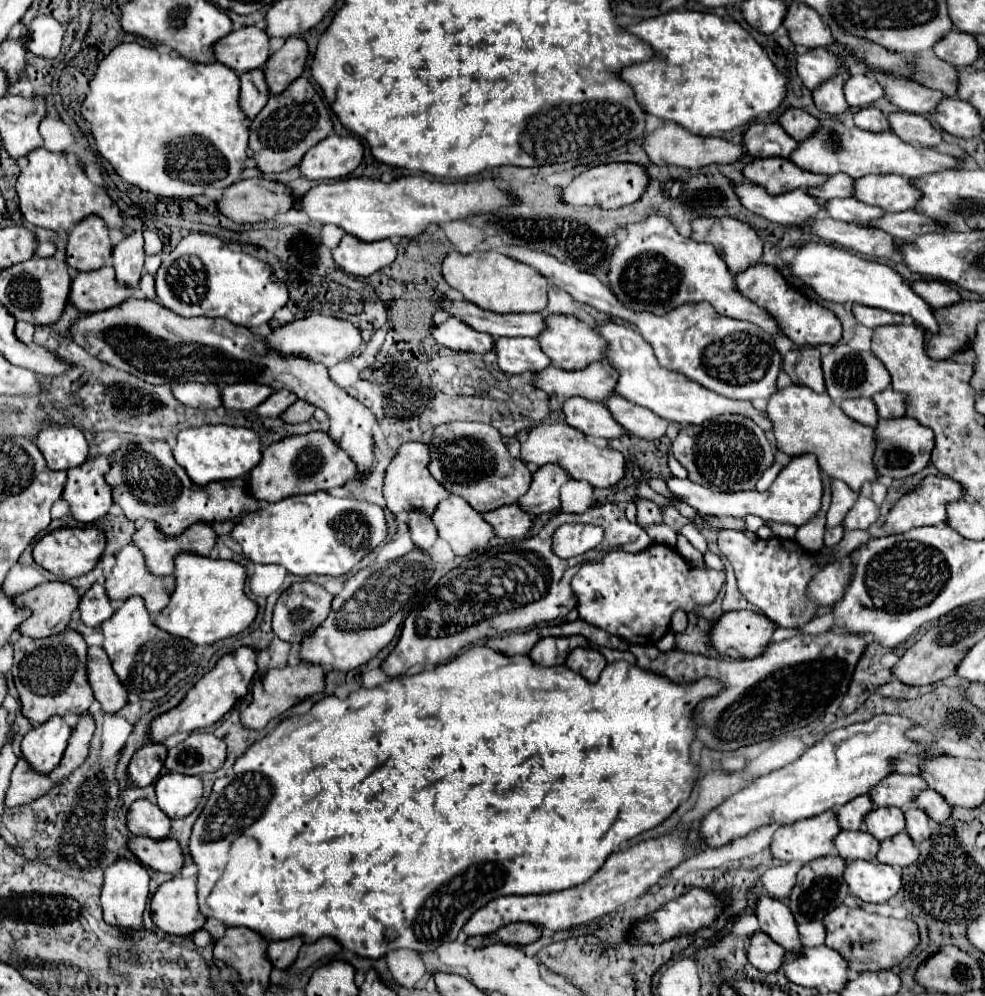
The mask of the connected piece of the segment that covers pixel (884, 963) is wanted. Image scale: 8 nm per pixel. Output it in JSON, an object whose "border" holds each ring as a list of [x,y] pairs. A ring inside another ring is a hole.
{"border":[[[844,904],[836,906],[830,914],[826,914],[824,926],[826,946],[834,948],[840,956],[844,956],[850,968],[856,972],[878,972],[894,968],[920,944],[920,932],[914,920],[886,918],[866,912],[862,908],[848,908]]]}

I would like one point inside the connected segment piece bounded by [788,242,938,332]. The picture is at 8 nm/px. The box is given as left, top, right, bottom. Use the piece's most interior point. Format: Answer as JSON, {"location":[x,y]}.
{"location":[835,274]}

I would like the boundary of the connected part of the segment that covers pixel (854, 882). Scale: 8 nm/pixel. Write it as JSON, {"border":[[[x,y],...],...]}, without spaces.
{"border":[[[866,860],[850,862],[844,872],[844,878],[856,898],[876,904],[888,902],[902,886],[902,872],[892,866],[880,862],[874,864]]]}

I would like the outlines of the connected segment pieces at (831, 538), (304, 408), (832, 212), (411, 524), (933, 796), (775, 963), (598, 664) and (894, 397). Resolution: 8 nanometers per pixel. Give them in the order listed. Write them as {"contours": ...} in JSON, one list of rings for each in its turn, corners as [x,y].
{"contours":[[[[842,524],[834,526],[834,528],[826,528],[826,534],[824,534],[824,544],[830,548],[830,546],[836,546],[844,536],[844,530],[842,530]]],[[[296,400],[294,406],[290,406],[286,412],[280,414],[280,418],[286,422],[286,424],[298,424],[298,422],[308,422],[314,414],[316,406],[314,404],[308,404],[304,400]]],[[[832,198],[824,204],[824,214],[842,222],[866,224],[866,222],[878,220],[878,216],[882,216],[884,212],[878,210],[878,206],[866,206],[856,198]]],[[[410,512],[408,516],[408,528],[410,528],[410,534],[412,534],[412,542],[416,548],[430,548],[438,534],[436,534],[436,528],[430,520],[430,516],[426,516],[424,512]]],[[[924,790],[920,796],[916,796],[914,804],[922,808],[934,822],[946,822],[952,814],[952,806],[934,790]]],[[[756,932],[750,938],[748,960],[760,972],[766,972],[766,974],[778,972],[780,966],[782,966],[782,962],[784,962],[784,956],[786,956],[786,950],[782,950],[782,946],[778,946],[768,934]]],[[[586,646],[586,648],[572,650],[572,652],[568,654],[568,658],[566,658],[566,666],[568,666],[570,670],[582,674],[582,676],[588,678],[590,682],[596,682],[598,676],[600,676],[600,672],[602,672],[604,666],[606,666],[606,658],[604,658],[598,650]]],[[[892,388],[874,394],[872,400],[876,404],[880,418],[900,418],[906,412],[906,396],[894,392]]]]}

